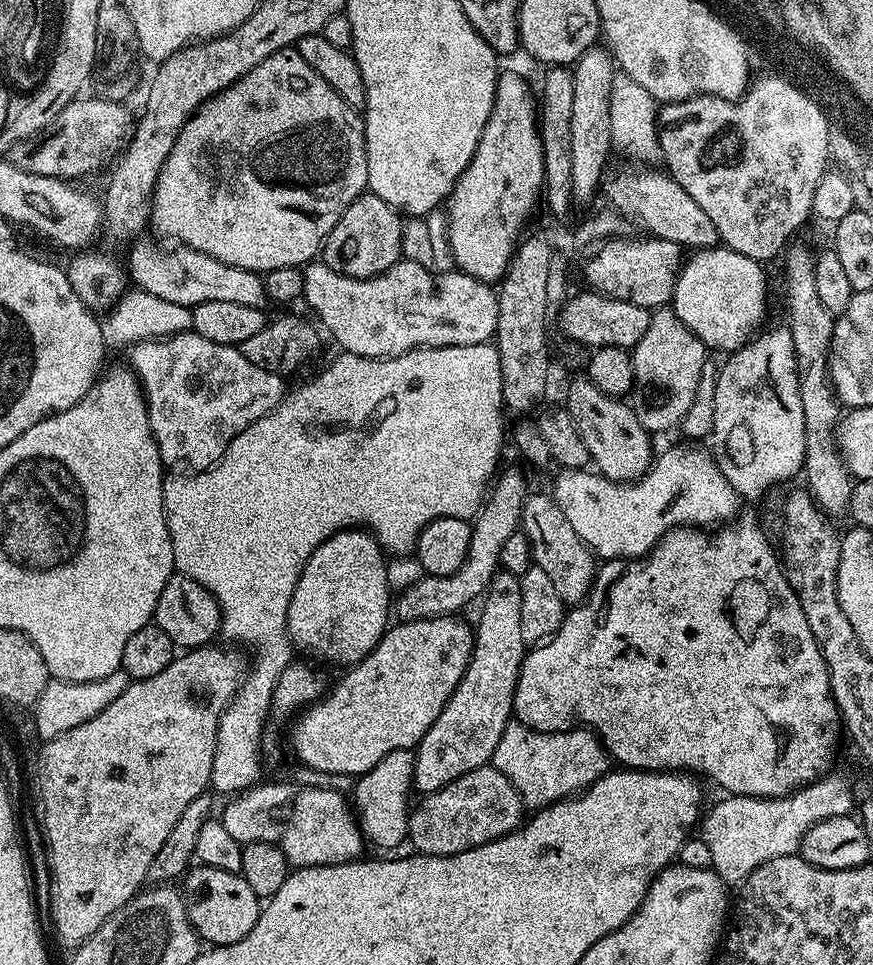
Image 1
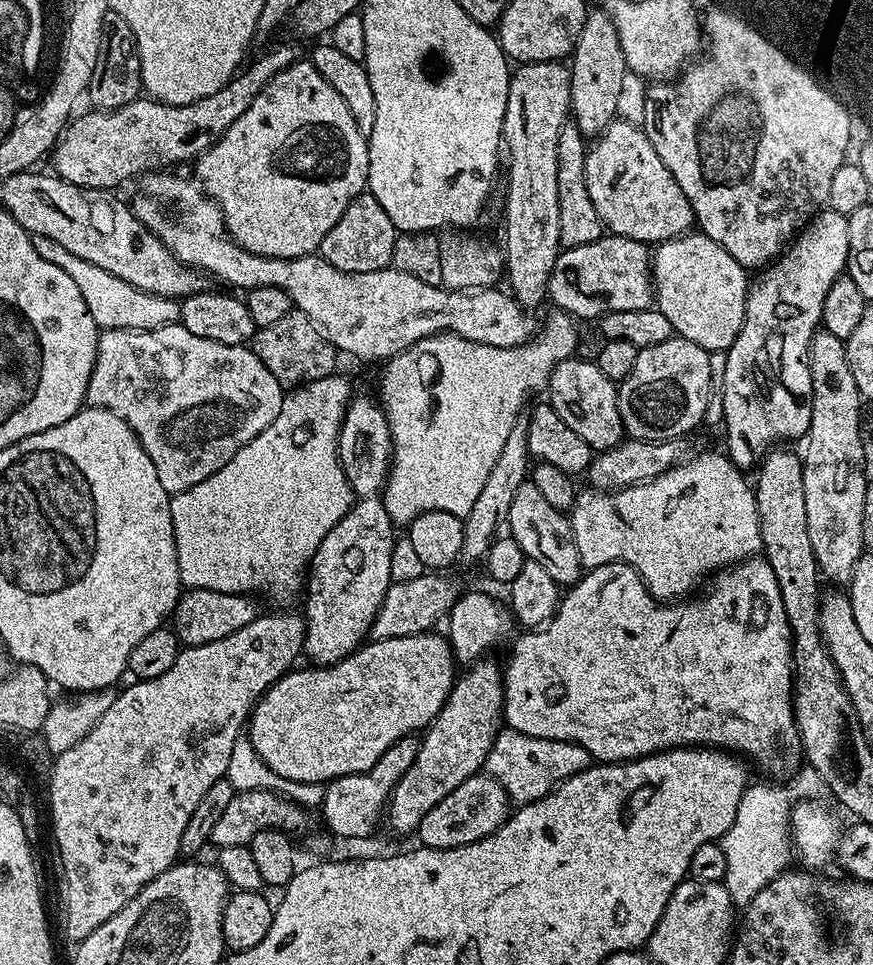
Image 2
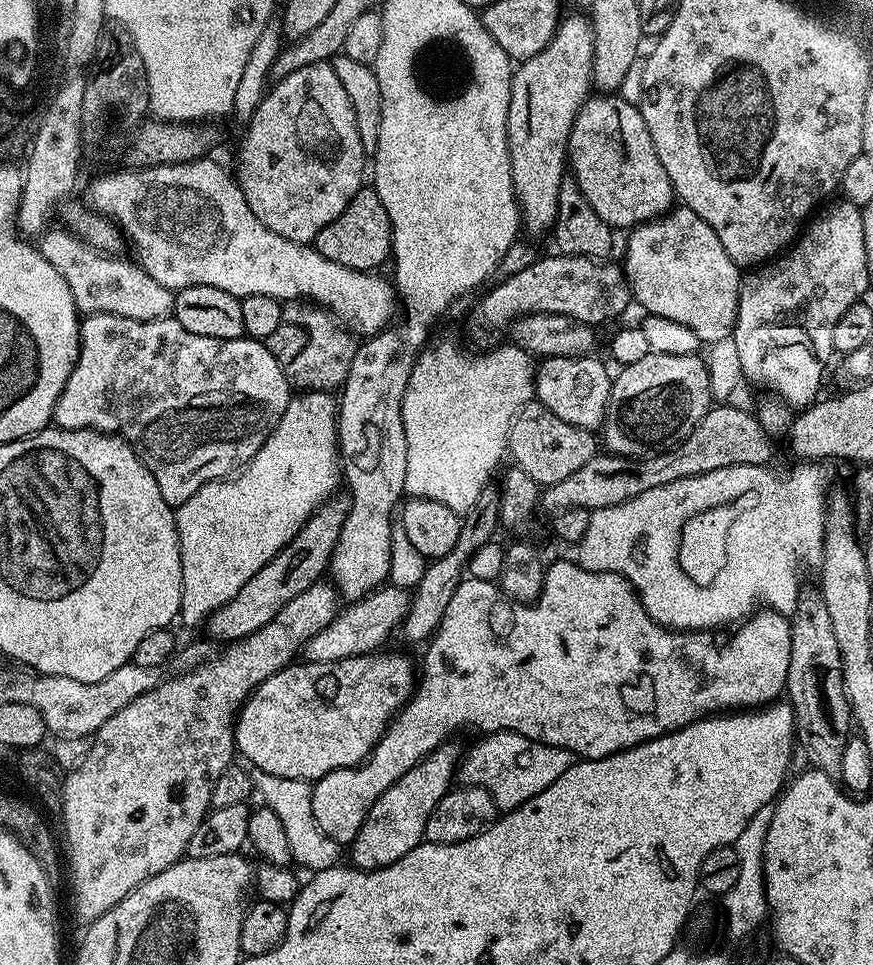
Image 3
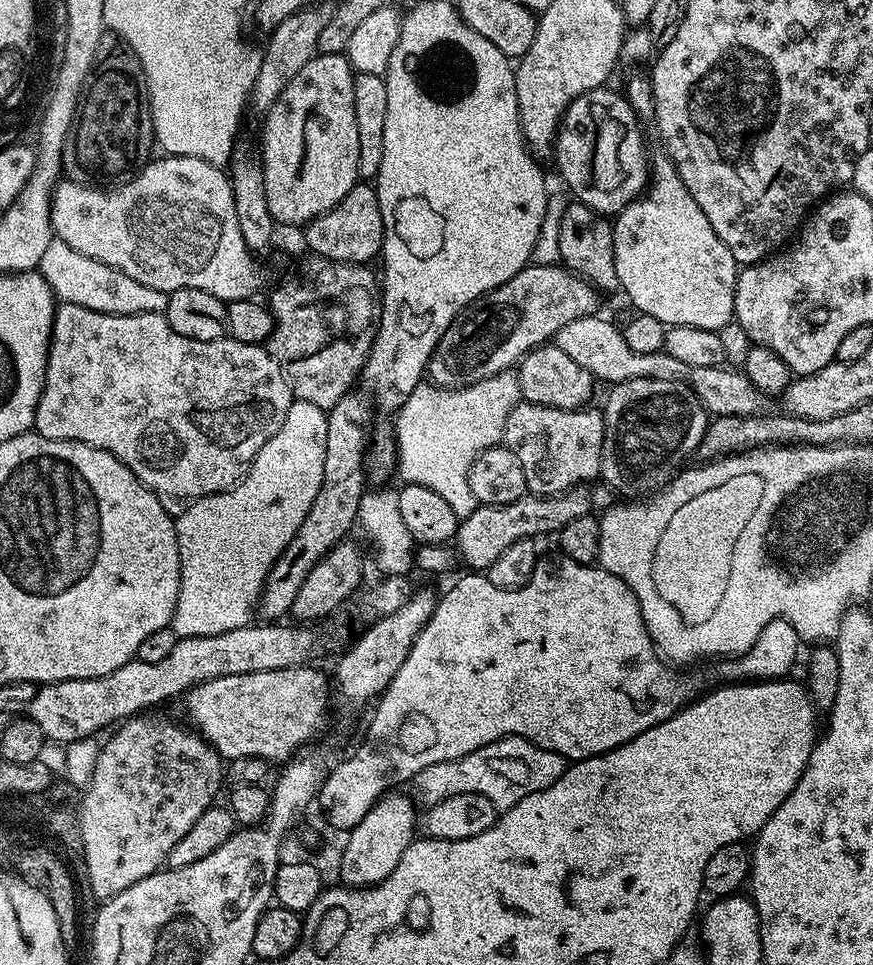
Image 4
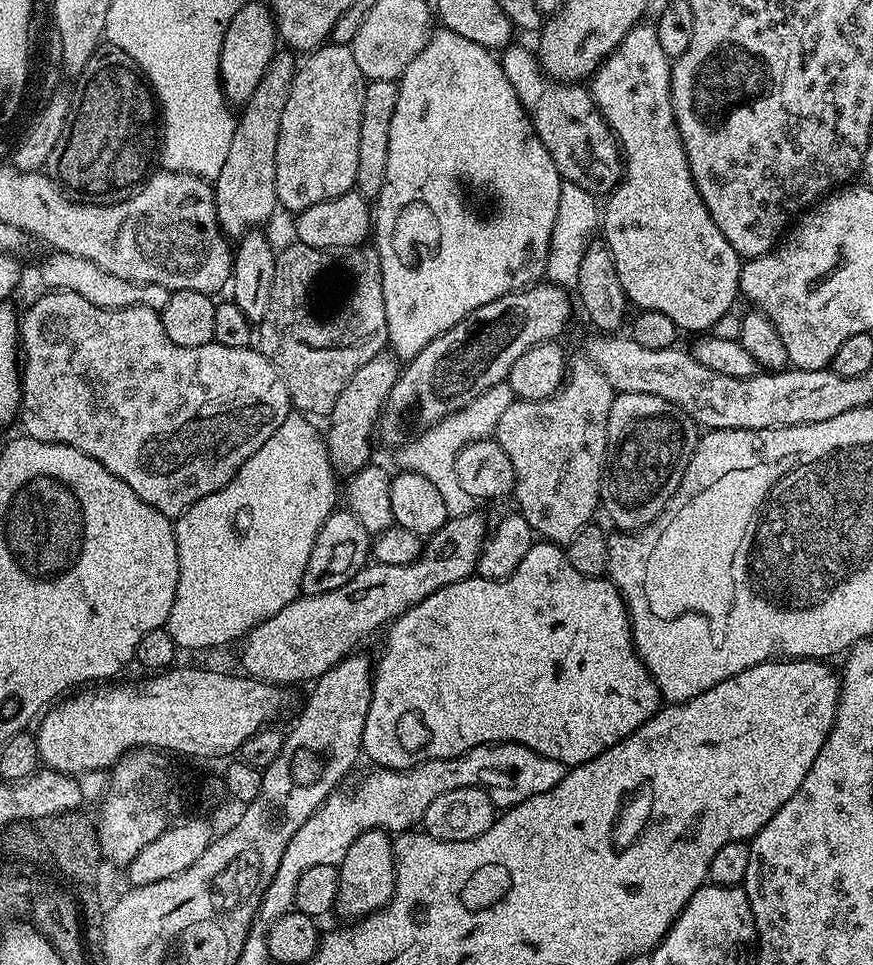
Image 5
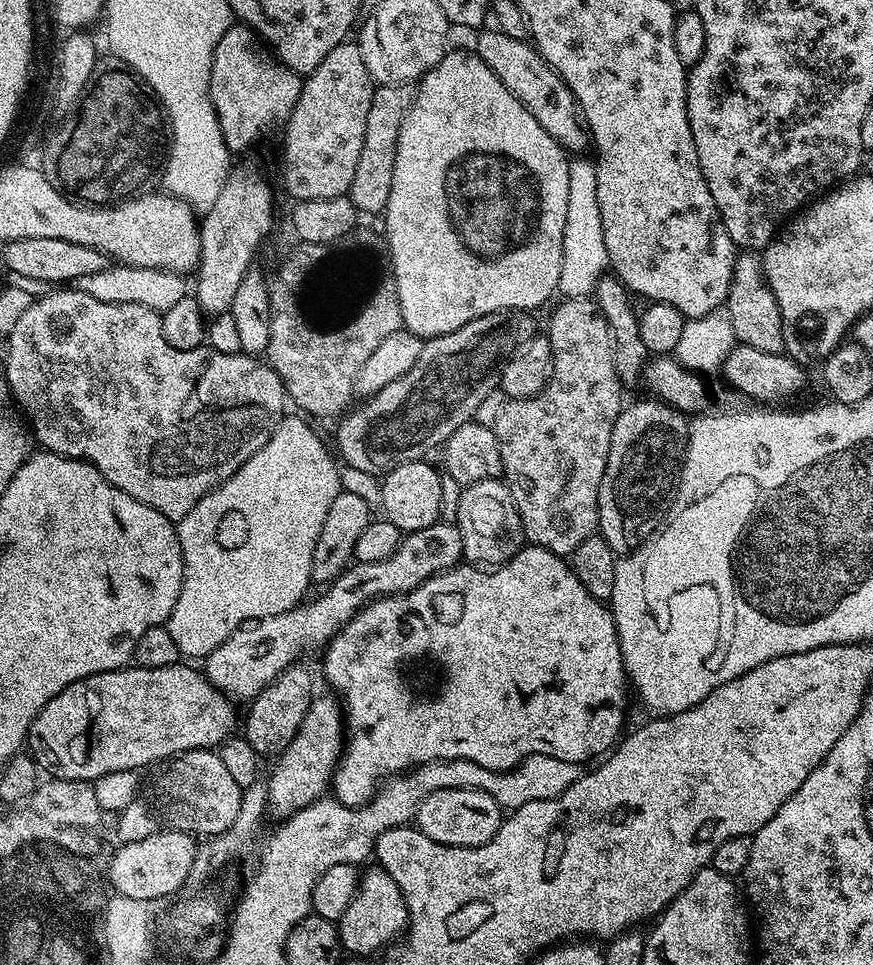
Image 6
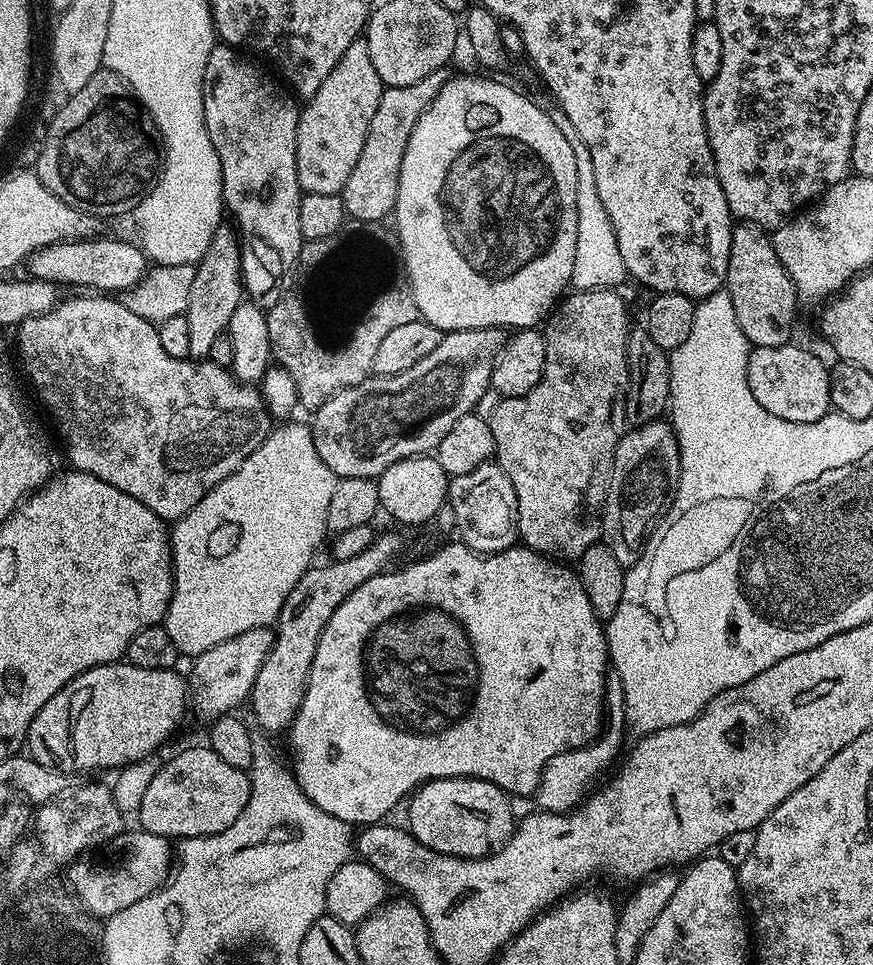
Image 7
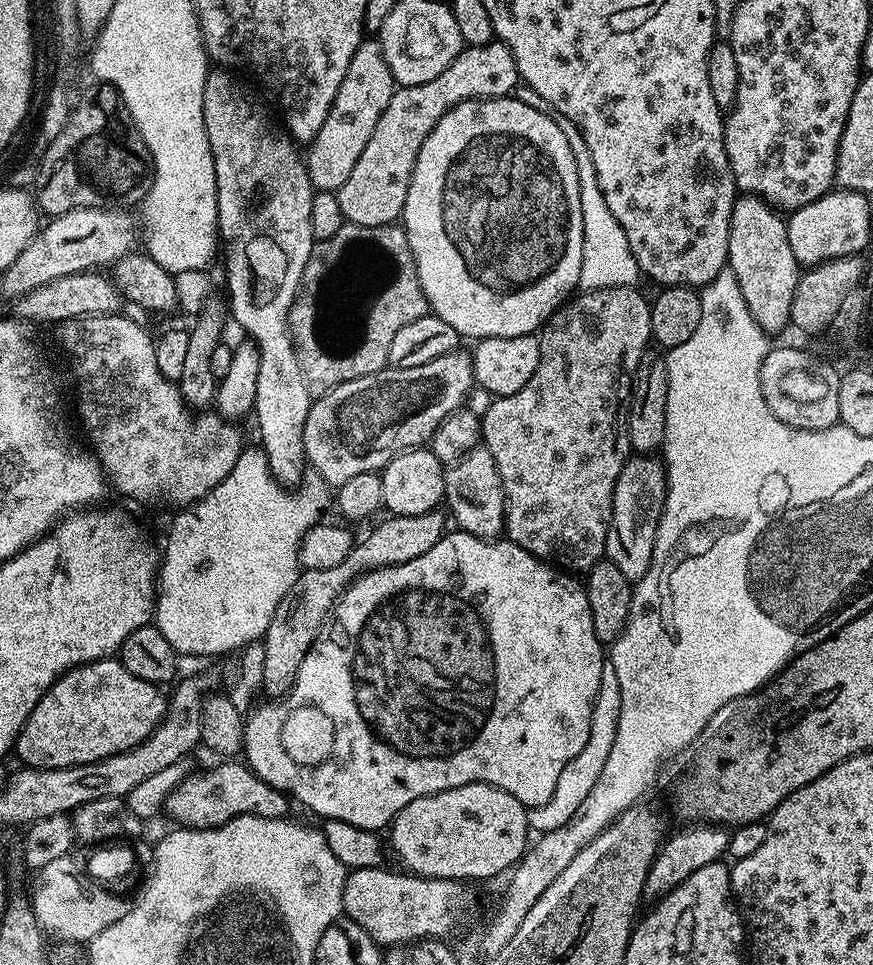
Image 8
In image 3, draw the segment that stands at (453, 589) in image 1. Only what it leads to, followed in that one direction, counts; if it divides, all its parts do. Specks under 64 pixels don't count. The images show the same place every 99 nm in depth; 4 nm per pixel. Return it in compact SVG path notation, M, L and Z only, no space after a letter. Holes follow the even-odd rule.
M381 586L375 592L368 593L360 600L349 603L343 607L326 626L326 630L318 630L310 642L306 642L302 653L303 659L309 664L314 662L334 662L342 658L355 656L371 656L383 649L384 644L392 635L397 635L398 629L403 625L410 596L405 589L391 586Z

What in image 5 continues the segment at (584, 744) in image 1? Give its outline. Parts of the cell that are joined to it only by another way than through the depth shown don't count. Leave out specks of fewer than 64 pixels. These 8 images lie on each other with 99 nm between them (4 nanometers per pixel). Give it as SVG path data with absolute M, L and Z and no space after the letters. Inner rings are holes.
M483 744L471 748L461 756L426 760L414 768L377 767L356 789L352 796L333 794L321 804L320 809L290 838L286 854L282 854L278 870L260 904L259 919L271 922L276 917L293 911L298 890L298 878L310 866L340 865L346 850L364 832L387 830L399 834L415 829L423 821L426 806L442 794L459 788L482 788L497 809L507 810L515 804L534 798L546 790L554 790L562 782L566 766L546 758L525 744Z

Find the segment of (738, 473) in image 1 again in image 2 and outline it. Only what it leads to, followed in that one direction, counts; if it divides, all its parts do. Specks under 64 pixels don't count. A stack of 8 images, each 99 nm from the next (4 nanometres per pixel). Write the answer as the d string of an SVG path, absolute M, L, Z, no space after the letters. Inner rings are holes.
M821 210L800 229L792 243L763 270L755 273L748 285L746 314L738 338L726 350L724 397L724 444L726 455L737 468L759 465L769 448L780 442L792 442L807 437L812 417L812 378L808 365L808 351L812 336L824 319L824 303L830 286L845 275L850 250L848 217L841 212Z

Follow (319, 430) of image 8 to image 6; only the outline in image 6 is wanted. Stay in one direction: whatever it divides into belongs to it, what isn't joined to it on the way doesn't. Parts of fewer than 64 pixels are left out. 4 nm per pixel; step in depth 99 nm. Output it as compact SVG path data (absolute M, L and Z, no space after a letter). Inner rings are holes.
M527 312L482 314L450 334L425 339L418 362L402 378L394 378L376 396L361 399L356 409L339 417L335 448L339 459L354 470L383 474L395 464L419 460L431 448L439 449L458 426L475 417L482 398L497 391L500 372L516 347L537 335L532 318Z

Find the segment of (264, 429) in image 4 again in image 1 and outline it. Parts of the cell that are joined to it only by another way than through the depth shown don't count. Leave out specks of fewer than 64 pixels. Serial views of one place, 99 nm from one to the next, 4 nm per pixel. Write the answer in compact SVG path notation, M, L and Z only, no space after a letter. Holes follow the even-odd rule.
M191 330L179 332L162 340L147 340L145 344L132 345L130 368L140 381L140 387L144 389L150 430L156 439L161 460L172 470L203 472L220 462L230 442L235 436L242 434L246 426L279 406L286 395L285 377L278 372L262 370L262 366L254 366L250 358L241 354L239 347L210 342Z

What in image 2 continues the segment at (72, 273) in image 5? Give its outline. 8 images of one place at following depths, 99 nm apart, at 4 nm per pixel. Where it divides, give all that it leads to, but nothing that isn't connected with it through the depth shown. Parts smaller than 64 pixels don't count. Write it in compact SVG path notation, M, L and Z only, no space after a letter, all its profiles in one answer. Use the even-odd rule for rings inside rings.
M32 236L32 245L42 258L46 258L46 262L54 262L54 266L58 266L58 270L66 270L66 274L70 274L70 279L75 282L78 291L82 293L82 302L86 302L86 310L90 314L90 318L94 318L97 329L143 330L161 328L179 321L180 300L171 300L165 296L130 286L130 282L122 282L122 278L114 278L114 274L102 270L102 266L94 266L94 262L86 262L82 258L70 254L70 250L66 250L59 242L54 242L54 238Z

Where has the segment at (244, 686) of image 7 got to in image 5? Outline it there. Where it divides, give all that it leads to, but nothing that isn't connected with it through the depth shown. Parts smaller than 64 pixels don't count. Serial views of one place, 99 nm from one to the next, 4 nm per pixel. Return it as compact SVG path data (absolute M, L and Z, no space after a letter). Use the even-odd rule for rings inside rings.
M475 511L465 516L454 516L440 528L433 536L427 537L423 541L423 548L420 556L416 561L410 562L409 565L384 565L375 562L365 564L362 570L358 570L358 574L354 574L354 578L350 578L350 582L346 582L346 586L338 586L338 590L330 590L326 594L318 594L317 596L301 595L299 598L290 601L282 610L278 610L278 614L274 614L257 626L249 630L247 636L243 637L240 648L240 664L243 675L251 676L254 680L265 680L267 684L275 684L277 686L285 686L284 684L300 684L303 680L307 682L315 682L322 674L326 674L326 670L330 670L339 660L343 660L345 656L353 651L355 644L360 644L367 638L371 632L383 629L385 626L397 620L398 617L406 610L410 610L414 606L418 606L418 602L422 602L422 598L426 598L430 594L434 594L438 590L442 590L446 586L450 586L454 582L462 582L469 579L476 572L476 563L484 549L485 539L490 531L489 525L484 525L484 520Z

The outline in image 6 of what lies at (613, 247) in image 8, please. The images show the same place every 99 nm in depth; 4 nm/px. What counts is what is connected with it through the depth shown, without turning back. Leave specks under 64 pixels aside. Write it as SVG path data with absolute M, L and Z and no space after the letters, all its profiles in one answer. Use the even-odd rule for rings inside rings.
M572 158L568 161L570 170L570 191L566 201L566 230L562 234L562 272L558 274L558 292L561 297L588 298L596 291L596 283L609 271L606 254L606 238L602 230L602 210L598 210L598 178L596 166L591 159Z

